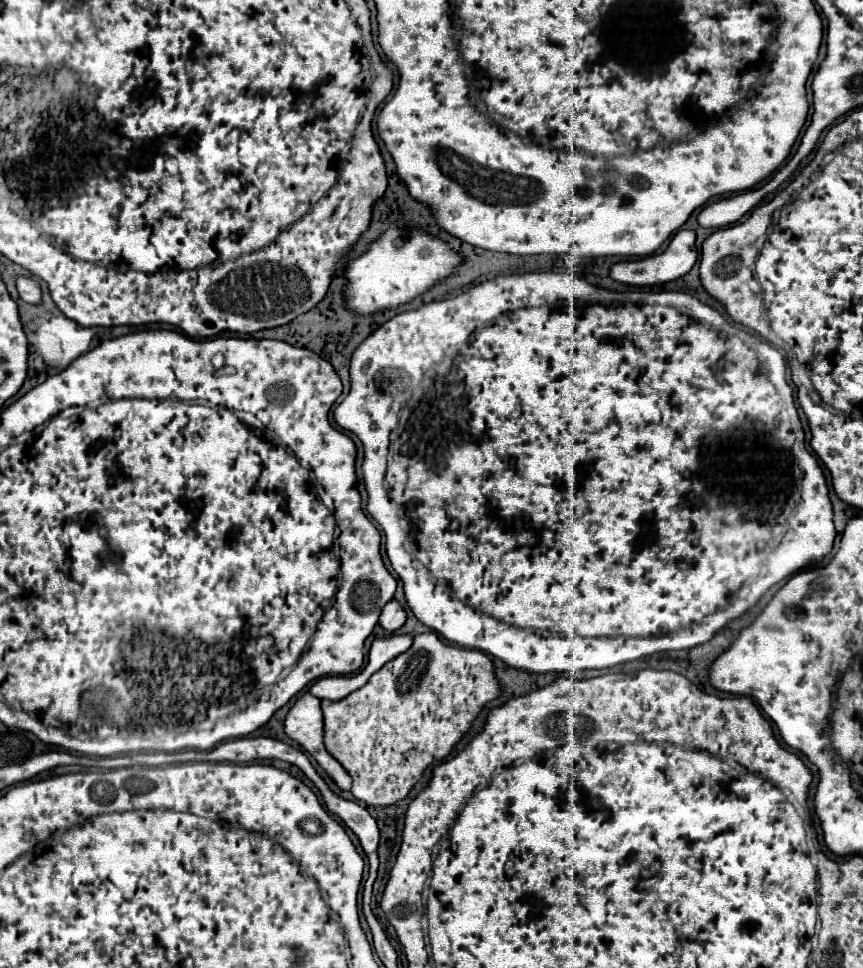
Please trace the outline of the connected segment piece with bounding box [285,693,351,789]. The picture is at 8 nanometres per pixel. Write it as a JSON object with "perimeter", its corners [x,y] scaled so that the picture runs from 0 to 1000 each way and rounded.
{"perimeter":[[[360,716],[349,718],[330,741],[330,757],[346,768],[395,815],[407,815],[404,799],[379,778],[374,770],[372,722],[363,720]]]}

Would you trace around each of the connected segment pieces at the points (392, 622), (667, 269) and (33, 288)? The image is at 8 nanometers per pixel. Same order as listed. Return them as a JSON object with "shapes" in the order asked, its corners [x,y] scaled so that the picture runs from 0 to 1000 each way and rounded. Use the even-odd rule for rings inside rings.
{"shapes":[[[[453,619],[446,627],[444,627],[444,633],[439,637],[439,646],[446,650],[446,652],[460,652],[467,644],[469,644],[472,635],[469,635],[469,629],[462,625],[460,619]]],[[[789,237],[784,239],[784,243],[778,247],[778,251],[773,253],[773,257],[768,261],[757,261],[752,265],[745,268],[736,268],[736,270],[717,270],[708,276],[706,284],[724,294],[738,294],[738,296],[754,296],[754,294],[768,294],[773,290],[782,290],[787,286],[791,286],[808,270],[808,261],[805,261],[805,241]]],[[[22,286],[20,288],[20,301],[22,301],[24,309],[31,311],[31,313],[45,313],[48,311],[45,294],[43,294],[43,290],[38,290],[34,286]]]]}

